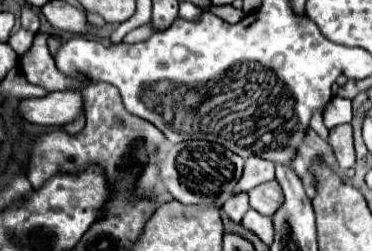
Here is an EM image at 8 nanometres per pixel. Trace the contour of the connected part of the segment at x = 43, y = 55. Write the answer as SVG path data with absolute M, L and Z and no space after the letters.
M36 33L32 47L18 59L18 63L26 81L44 87L47 92L64 91L66 87L74 85L70 77L62 75L56 69L54 59L46 45L46 33Z

